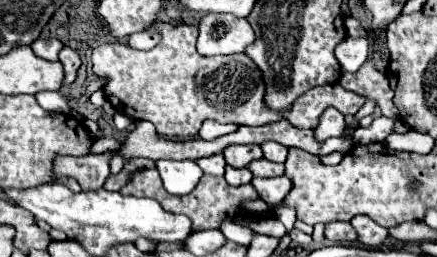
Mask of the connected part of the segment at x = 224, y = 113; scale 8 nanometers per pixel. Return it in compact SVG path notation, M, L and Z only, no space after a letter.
M155 21L147 29L161 35L161 41L149 51L133 49L127 43L107 43L93 49L91 71L103 79L103 93L119 113L135 121L147 119L159 135L177 139L197 135L205 119L235 125L265 125L281 117L265 107L261 71L245 53L203 57L195 49L197 27L185 23Z

